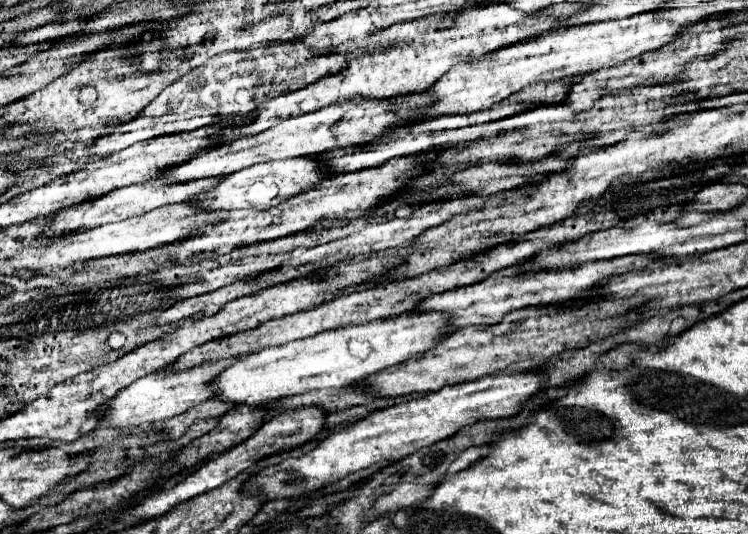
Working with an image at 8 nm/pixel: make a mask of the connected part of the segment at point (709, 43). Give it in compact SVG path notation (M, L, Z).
M696 24L686 34L682 34L680 38L676 38L674 42L670 42L668 46L664 46L656 52L646 52L646 54L632 58L632 60L626 60L618 66L602 68L602 70L596 70L592 74L586 74L582 78L582 82L572 86L568 98L562 102L562 106L556 106L556 110L568 110L568 114L570 114L572 108L584 108L584 106L588 106L588 102L596 102L596 100L600 100L602 96L608 96L608 94L618 94L620 90L630 90L630 88L636 88L636 86L654 86L654 84L676 82L680 78L680 74L684 72L688 62L692 62L694 58L716 56L716 54L728 50L730 42L732 42L732 36L726 30L710 30L704 24Z

